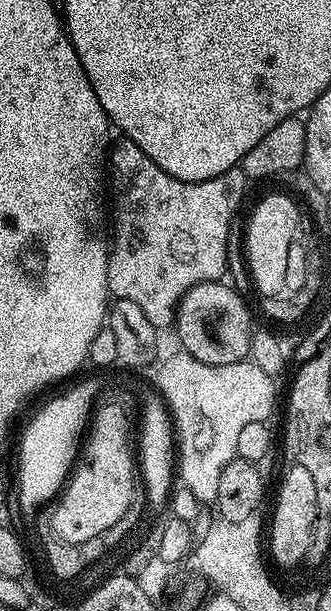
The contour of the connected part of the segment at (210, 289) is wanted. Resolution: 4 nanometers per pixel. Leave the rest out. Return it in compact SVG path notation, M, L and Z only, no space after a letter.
M209 280L206 284L192 286L178 304L173 327L178 328L181 351L205 364L224 366L245 360L250 355L250 312L241 294L229 288L226 282Z

